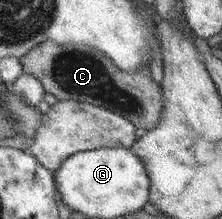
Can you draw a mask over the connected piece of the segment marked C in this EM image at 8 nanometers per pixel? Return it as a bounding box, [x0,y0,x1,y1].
[20,40,164,133]

